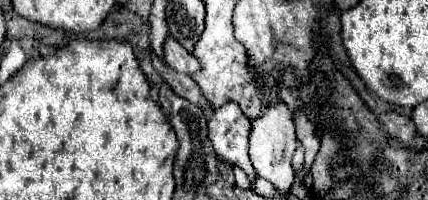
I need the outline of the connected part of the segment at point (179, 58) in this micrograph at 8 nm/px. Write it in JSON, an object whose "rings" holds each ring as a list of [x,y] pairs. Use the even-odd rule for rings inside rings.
{"rings":[[[173,37],[165,39],[163,55],[165,55],[165,63],[179,73],[193,75],[197,69],[201,69],[201,63],[185,47],[181,47]]]}

